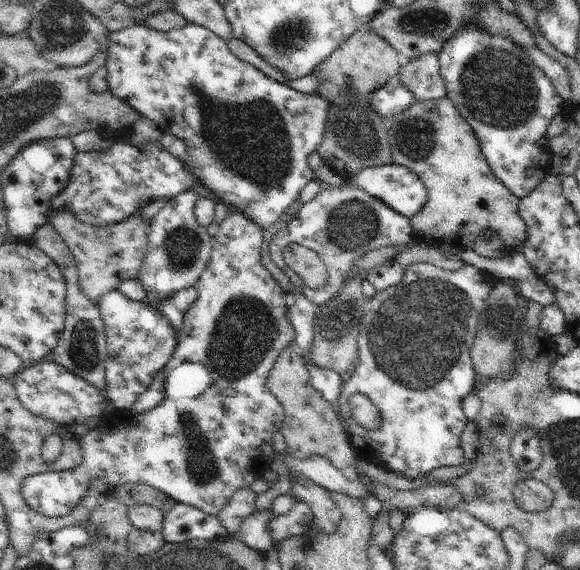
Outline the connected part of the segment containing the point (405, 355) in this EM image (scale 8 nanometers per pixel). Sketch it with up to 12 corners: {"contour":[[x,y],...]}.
{"contour":[[416,263],[371,298],[338,411],[408,479],[464,462],[479,312],[495,281]]}

